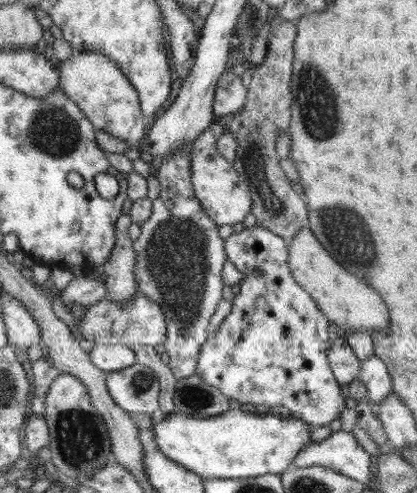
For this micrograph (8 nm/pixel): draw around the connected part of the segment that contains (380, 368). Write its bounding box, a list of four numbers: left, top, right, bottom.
[356,355,392,404]

